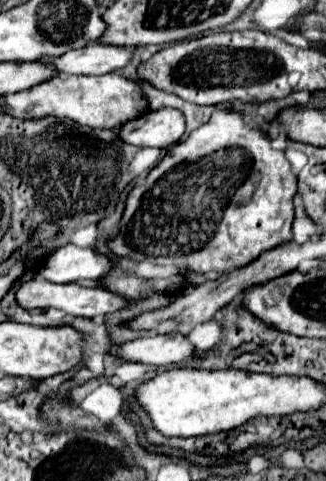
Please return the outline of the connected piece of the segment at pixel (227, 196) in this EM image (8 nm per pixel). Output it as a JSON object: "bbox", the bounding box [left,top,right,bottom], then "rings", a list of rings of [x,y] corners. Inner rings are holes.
{"bbox":[109,108,297,274],"rings":[[[233,108],[213,110],[211,120],[193,130],[185,142],[173,144],[165,158],[149,172],[141,186],[135,186],[127,198],[121,220],[123,236],[109,242],[117,256],[147,260],[153,244],[153,264],[187,264],[193,272],[207,274],[211,270],[231,272],[253,262],[261,252],[289,242],[295,218],[293,198],[297,194],[297,176],[285,158],[285,150],[271,148],[271,138],[265,128],[249,126],[241,112]]]}

